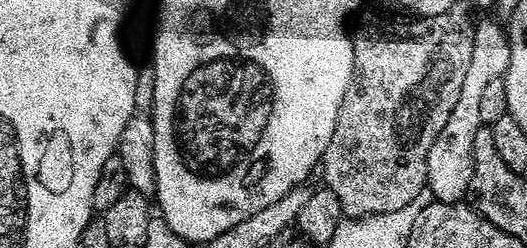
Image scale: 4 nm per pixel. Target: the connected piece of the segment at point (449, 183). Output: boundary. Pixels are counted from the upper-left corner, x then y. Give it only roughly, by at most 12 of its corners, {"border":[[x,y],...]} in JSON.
{"border":[[496,17],[473,27],[459,101],[427,152],[427,188],[460,202],[473,175],[483,87],[504,78],[509,36]]}

